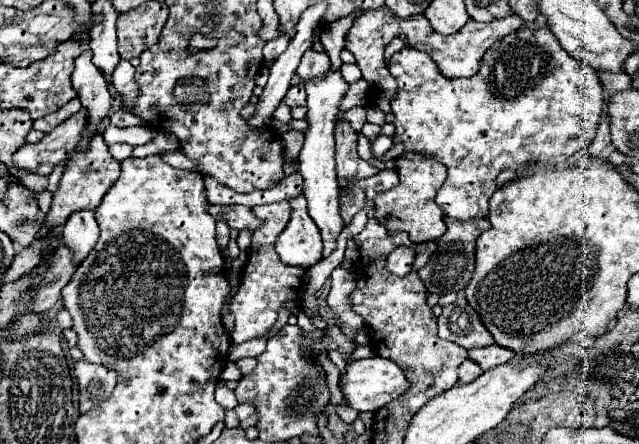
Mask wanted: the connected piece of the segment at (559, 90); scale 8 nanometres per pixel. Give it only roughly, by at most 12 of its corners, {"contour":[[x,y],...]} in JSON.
{"contour":[[523,26],[471,78],[393,54],[393,142],[447,166],[437,204],[487,218],[501,168],[567,160],[597,74]]}

